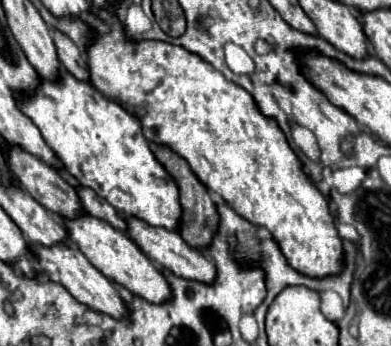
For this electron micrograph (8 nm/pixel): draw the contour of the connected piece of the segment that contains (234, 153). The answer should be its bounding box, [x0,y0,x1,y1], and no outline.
[86,19,346,279]

